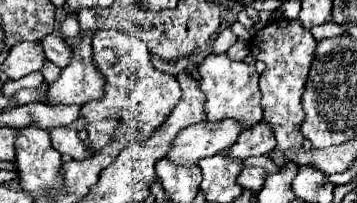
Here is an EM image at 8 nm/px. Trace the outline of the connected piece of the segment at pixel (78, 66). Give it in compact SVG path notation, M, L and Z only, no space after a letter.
M86 32L82 36L80 48L72 48L72 64L64 66L60 72L60 78L54 84L50 84L48 88L50 106L60 106L60 104L82 106L102 96L104 78L90 64L92 62L92 48L90 48L92 36L94 32Z

